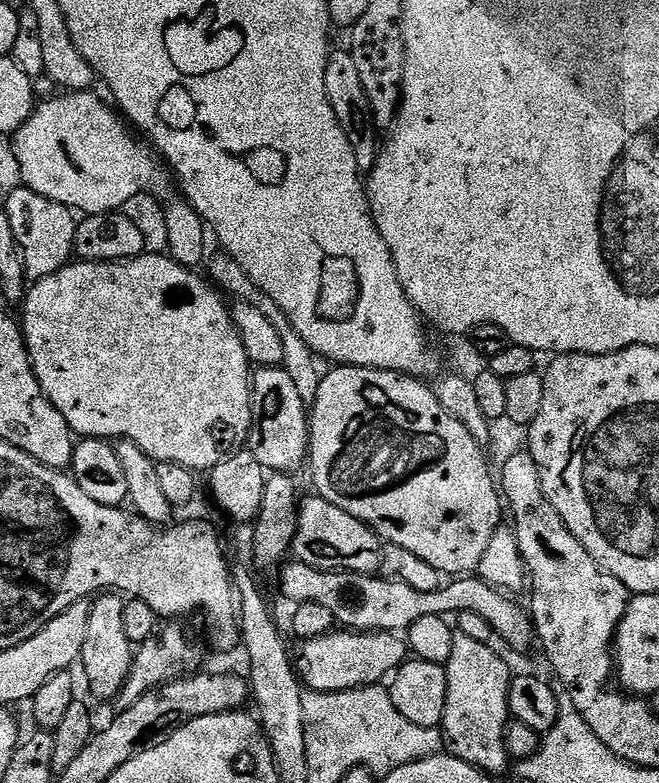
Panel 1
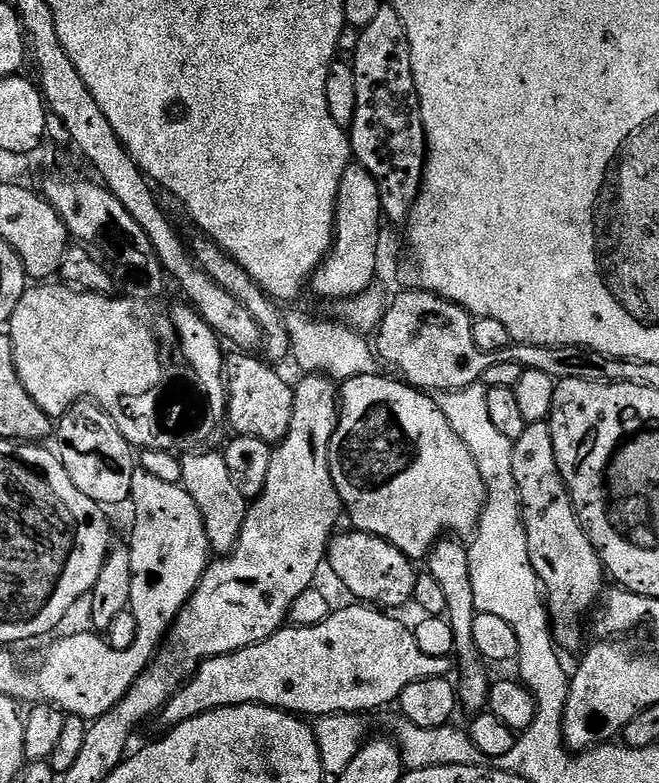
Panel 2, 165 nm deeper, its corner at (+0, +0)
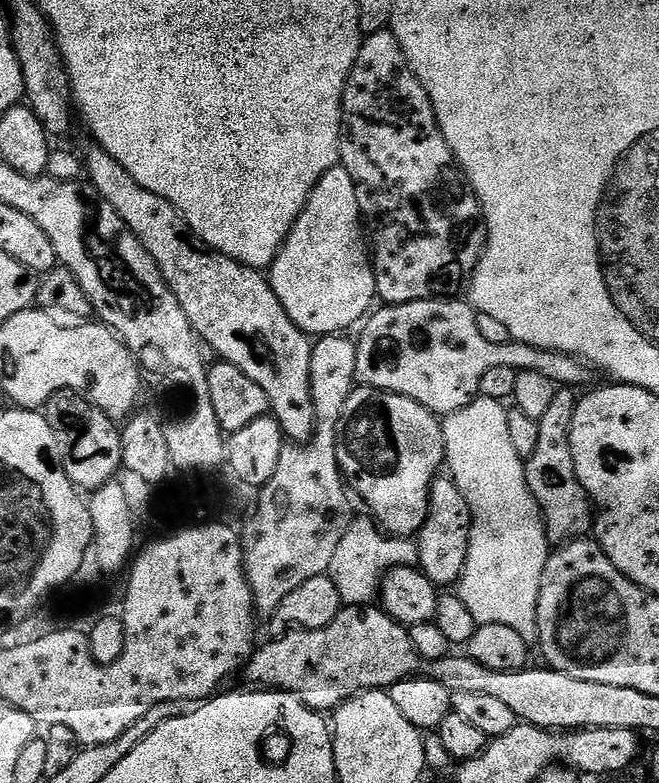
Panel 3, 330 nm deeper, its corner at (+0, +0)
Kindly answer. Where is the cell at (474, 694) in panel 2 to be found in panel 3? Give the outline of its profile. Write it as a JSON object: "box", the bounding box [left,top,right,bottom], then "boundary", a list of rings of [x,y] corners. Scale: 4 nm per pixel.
{"box":[415,475,472,586],"boundary":[[[451,475],[437,476],[428,499],[428,517],[420,527],[415,541],[418,567],[426,578],[430,578],[432,584],[452,586],[459,581],[470,550],[471,529],[472,506],[468,502],[468,495],[458,487]]]}

